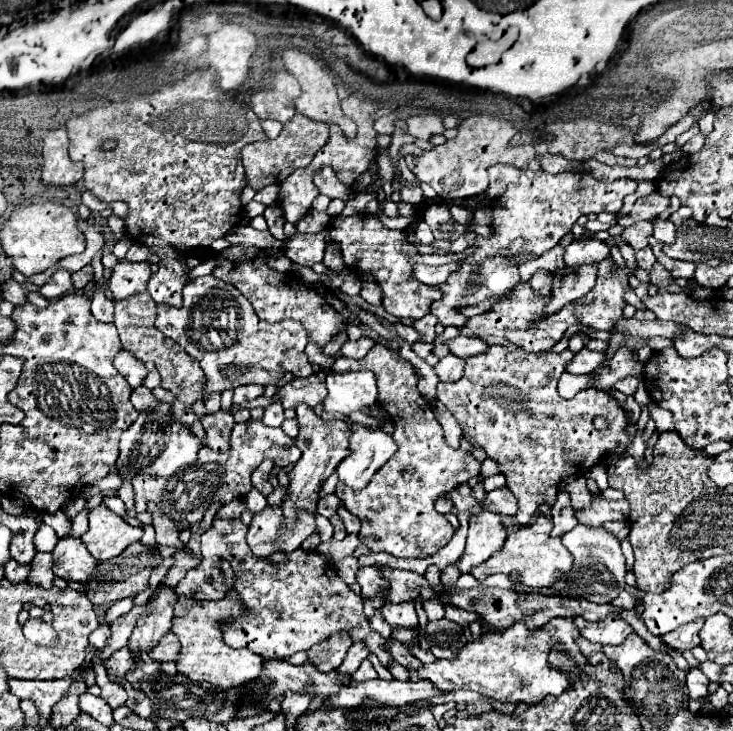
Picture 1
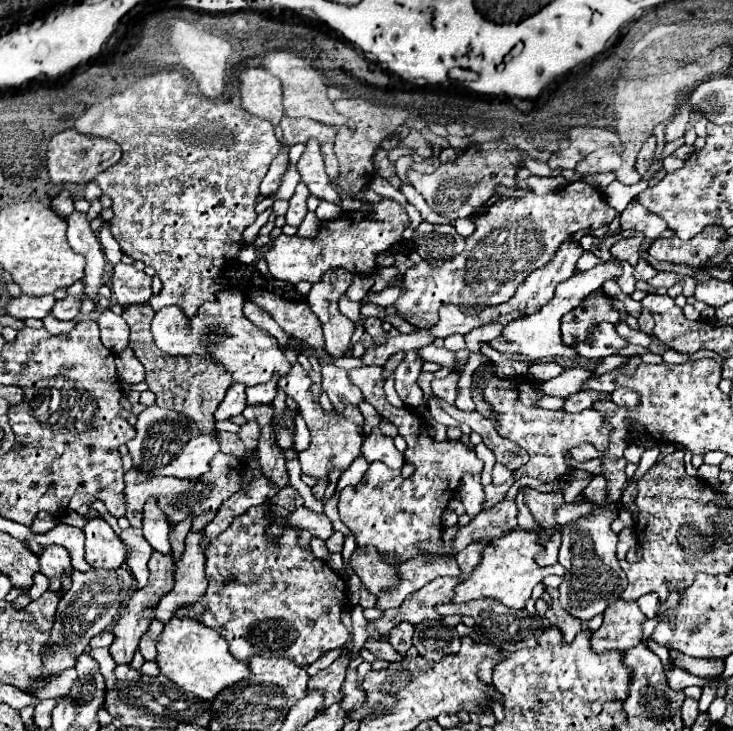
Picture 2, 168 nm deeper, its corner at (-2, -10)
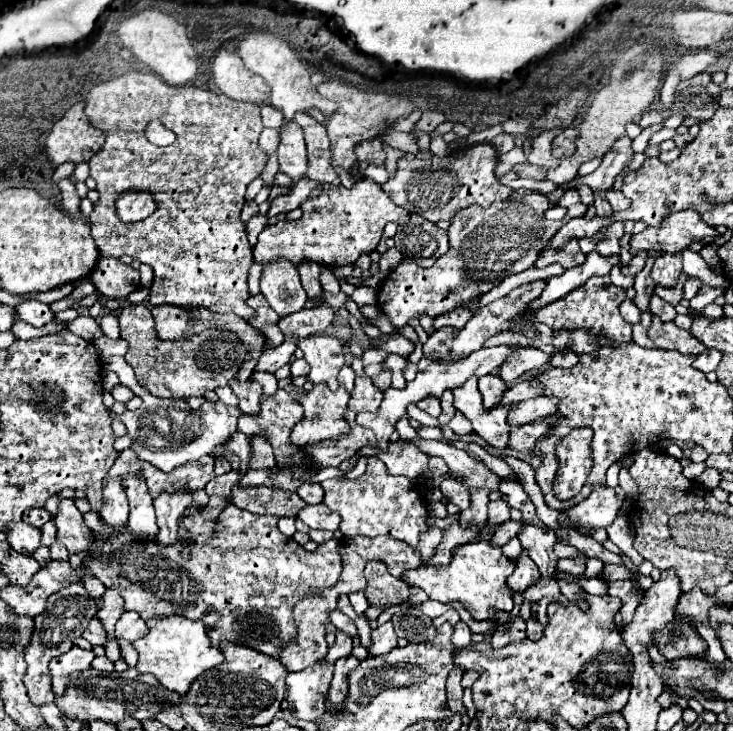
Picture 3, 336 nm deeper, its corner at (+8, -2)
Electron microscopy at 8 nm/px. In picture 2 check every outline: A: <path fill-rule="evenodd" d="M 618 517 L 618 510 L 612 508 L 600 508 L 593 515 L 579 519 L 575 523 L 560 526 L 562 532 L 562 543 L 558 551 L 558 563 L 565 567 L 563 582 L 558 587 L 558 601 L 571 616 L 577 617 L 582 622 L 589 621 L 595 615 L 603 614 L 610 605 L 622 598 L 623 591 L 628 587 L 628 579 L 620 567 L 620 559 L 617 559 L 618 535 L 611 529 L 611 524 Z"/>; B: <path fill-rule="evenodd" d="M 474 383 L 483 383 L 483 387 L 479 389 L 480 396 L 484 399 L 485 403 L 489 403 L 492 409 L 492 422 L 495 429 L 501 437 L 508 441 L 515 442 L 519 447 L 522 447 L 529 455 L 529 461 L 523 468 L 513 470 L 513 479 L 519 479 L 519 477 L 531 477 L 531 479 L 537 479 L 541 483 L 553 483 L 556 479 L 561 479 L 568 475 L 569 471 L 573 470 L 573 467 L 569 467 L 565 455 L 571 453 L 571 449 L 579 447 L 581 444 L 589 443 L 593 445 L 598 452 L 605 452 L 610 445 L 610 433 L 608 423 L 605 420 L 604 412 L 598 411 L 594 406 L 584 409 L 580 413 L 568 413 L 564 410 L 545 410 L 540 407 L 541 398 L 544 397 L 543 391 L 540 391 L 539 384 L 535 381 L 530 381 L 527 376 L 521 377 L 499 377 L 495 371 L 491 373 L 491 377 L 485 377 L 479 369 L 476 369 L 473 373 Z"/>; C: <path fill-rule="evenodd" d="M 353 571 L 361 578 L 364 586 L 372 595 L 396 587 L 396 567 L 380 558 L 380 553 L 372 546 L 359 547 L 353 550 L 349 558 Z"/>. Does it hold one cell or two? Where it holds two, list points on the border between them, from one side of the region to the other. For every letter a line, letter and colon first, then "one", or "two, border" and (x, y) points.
A: one
B: one
C: one

